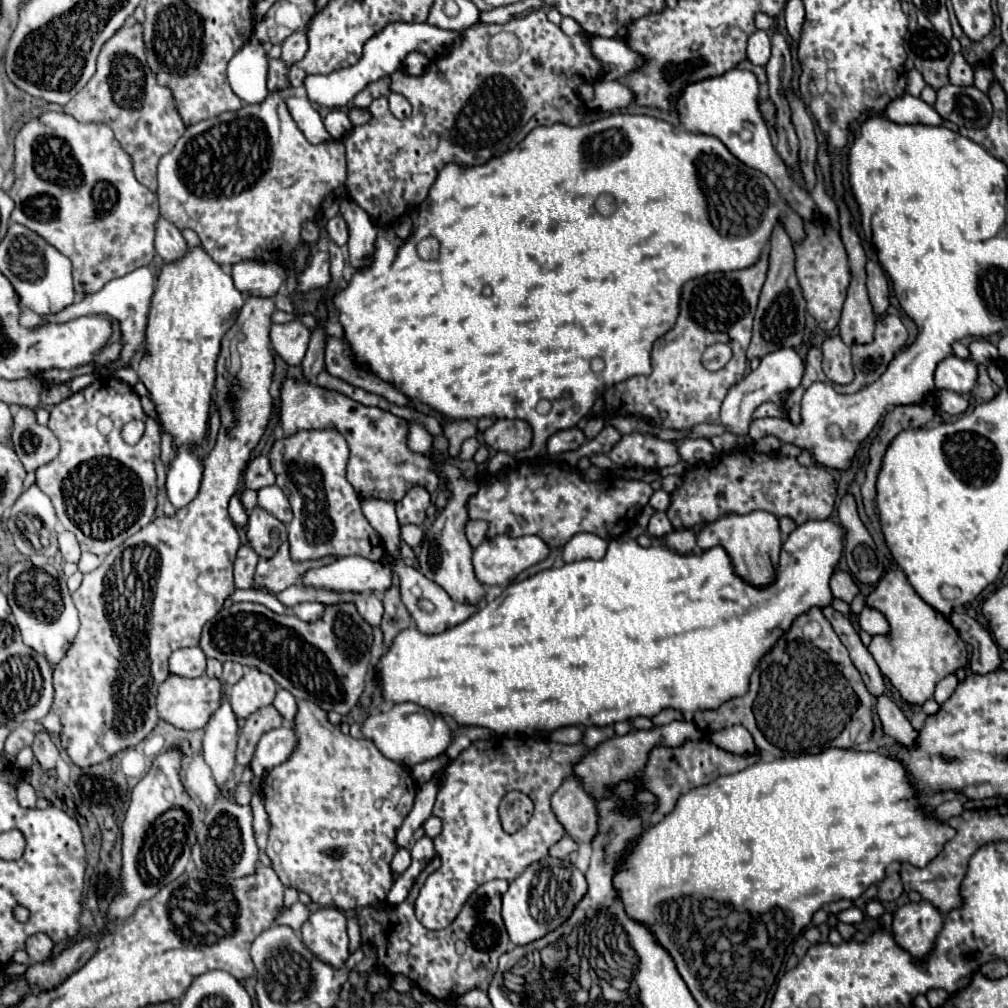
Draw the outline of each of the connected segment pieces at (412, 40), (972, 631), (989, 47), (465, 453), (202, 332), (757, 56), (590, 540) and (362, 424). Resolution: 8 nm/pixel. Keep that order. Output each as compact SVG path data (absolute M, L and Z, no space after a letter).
M404 21L388 23L380 33L376 33L374 37L370 37L364 43L364 51L362 51L362 57L358 63L338 69L338 71L332 71L328 75L308 75L304 79L308 99L316 105L330 107L330 109L346 107L368 83L376 81L384 75L392 75L404 63L404 55L408 55L408 51L424 51L424 55L428 55L428 59L436 59L436 55L442 55L456 39L460 39L458 33L438 29L430 23L404 23Z
M950 613L950 619L952 619L952 625L956 627L960 639L970 643L974 649L972 659L970 659L972 671L978 675L998 671L1002 661L1000 661L998 645L994 643L988 629L984 629L976 619L972 619L964 613Z
M950 15L950 23L952 23L954 37L956 37L956 39L960 41L960 45L962 45L962 55L964 55L964 59L966 59L972 67L976 67L976 65L990 67L990 55L992 55L992 51L996 49L996 45L1000 45L1000 41L1002 41L998 15L996 15L996 19L994 19L994 29L992 29L990 35L986 35L980 43L972 43L972 41L964 35L964 31L962 31L960 25L956 23L956 17L954 17L954 15Z
M474 437L466 439L466 441L462 443L462 451L460 451L460 457L458 457L458 459L462 459L462 461L468 461L468 459L472 459L472 457L474 457L474 453L478 451L478 447L480 447L478 439L474 439Z
M202 247L190 249L176 263L166 263L158 275L147 318L144 355L136 371L140 381L150 393L148 397L154 403L162 431L172 435L172 445L176 449L184 445L198 449L206 441L212 389L216 381L216 359L220 353L220 339L234 325L242 305L244 305L244 297L234 287L232 277L224 273L222 267L214 263L212 257Z
M756 31L748 39L748 61L764 67L768 59L770 59L770 37L766 31Z
M580 533L566 543L562 557L566 563L580 559L602 559L604 551L606 551L606 541L602 537L592 533Z
M286 379L280 389L282 399L282 429L290 437L296 431L336 429L348 443L352 455L352 487L360 499L384 499L398 503L408 489L420 485L430 495L440 485L438 469L432 455L416 453L408 447L408 421L384 411L380 407L366 407L342 393L322 389L312 383Z

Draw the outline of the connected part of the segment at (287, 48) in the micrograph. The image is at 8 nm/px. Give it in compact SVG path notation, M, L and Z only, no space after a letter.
M298 31L282 41L282 57L280 59L286 63L286 67L290 67L294 61L300 61L306 55L306 51L308 51L306 31Z

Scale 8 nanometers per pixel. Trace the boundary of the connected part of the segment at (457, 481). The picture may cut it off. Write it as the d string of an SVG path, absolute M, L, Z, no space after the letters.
M450 463L442 465L440 471L446 477L448 489L452 491L452 499L448 501L444 511L436 517L434 525L424 535L420 557L418 557L420 573L426 575L430 581L438 583L454 601L478 605L478 603L484 601L486 591L484 591L484 585L474 575L472 547L470 547L470 543L468 543L468 539L464 535L464 523L468 521L468 511L464 511L464 499L468 499L468 495L472 495L472 491L476 491L476 483L464 479L462 473Z

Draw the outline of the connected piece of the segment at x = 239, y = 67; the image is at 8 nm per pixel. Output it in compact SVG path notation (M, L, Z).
M250 39L228 63L228 83L246 103L260 103L268 97L266 89L268 55L258 39Z

